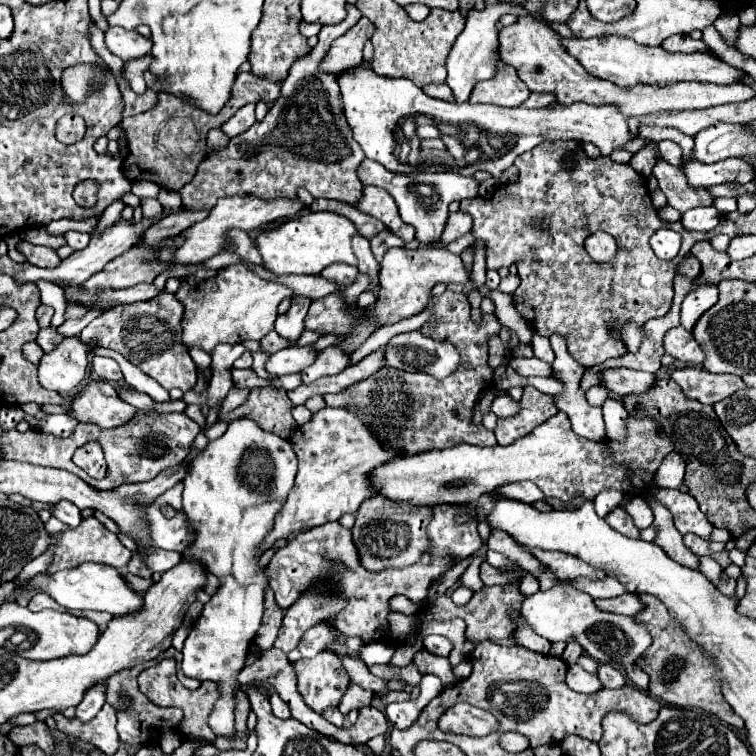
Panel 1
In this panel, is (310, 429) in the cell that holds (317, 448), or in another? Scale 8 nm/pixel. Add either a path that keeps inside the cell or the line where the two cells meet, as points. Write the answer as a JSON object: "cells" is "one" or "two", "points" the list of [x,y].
{"cells":"one","points":[[317,439]]}

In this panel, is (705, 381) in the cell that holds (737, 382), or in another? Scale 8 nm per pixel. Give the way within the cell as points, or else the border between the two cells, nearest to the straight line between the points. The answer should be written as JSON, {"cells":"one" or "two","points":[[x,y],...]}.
{"cells":"one","points":[[718,379]]}

